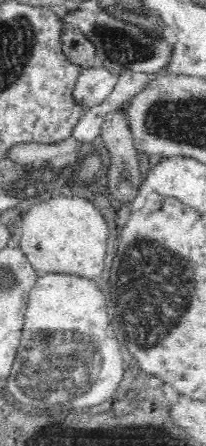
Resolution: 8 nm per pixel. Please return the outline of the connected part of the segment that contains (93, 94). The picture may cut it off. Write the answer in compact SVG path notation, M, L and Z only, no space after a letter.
M88 67L81 70L75 86L75 98L79 99L84 106L95 106L102 104L106 96L116 86L118 75L107 68Z

